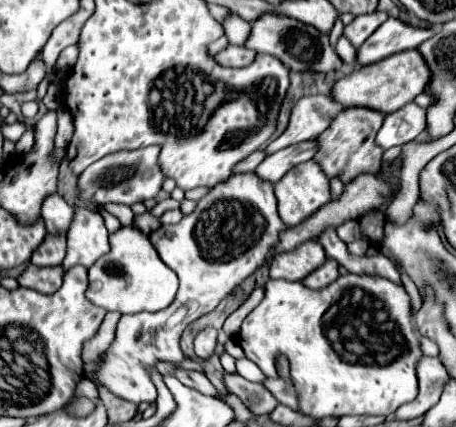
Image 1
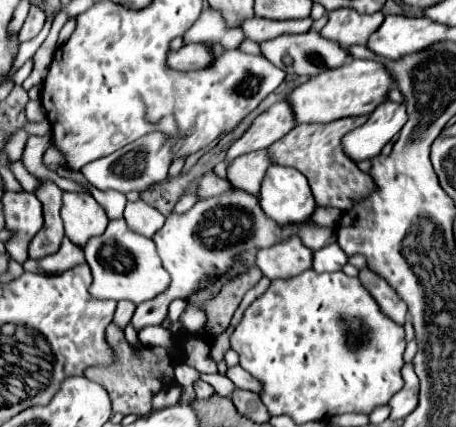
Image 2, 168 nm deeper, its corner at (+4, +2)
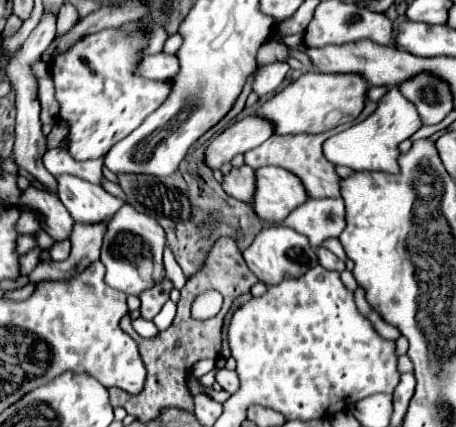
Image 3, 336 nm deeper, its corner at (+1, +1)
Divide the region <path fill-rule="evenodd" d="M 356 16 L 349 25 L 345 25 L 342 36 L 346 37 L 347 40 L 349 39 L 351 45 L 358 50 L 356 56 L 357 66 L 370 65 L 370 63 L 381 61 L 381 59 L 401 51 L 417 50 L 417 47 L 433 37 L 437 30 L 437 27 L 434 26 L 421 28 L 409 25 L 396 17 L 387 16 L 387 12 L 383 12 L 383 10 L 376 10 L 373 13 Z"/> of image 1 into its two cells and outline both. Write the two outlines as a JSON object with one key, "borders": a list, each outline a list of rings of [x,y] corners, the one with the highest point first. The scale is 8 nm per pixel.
{"borders":[[[[383,10],[356,16],[349,25],[345,25],[342,36],[346,37],[347,40],[349,39],[351,45],[358,50],[362,43],[388,19],[388,16],[387,12],[383,12]]],[[[388,16],[362,43],[357,51],[357,66],[370,65],[400,53],[415,49],[435,35],[437,27],[421,28],[409,25],[396,17]]]]}

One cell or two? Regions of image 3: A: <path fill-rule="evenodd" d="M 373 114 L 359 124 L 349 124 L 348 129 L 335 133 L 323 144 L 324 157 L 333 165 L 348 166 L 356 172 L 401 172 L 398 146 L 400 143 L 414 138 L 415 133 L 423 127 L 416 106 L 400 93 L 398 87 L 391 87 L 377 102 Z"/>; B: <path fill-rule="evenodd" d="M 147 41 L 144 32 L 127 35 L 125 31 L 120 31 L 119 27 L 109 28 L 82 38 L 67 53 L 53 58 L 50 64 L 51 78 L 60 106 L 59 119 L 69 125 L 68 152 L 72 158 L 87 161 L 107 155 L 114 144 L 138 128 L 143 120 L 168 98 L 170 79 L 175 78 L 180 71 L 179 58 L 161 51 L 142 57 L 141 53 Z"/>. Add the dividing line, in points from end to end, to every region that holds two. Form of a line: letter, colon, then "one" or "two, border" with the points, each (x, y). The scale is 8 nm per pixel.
A: one
B: two, border (142, 57), (135, 67), (134, 73), (137, 76), (169, 81)

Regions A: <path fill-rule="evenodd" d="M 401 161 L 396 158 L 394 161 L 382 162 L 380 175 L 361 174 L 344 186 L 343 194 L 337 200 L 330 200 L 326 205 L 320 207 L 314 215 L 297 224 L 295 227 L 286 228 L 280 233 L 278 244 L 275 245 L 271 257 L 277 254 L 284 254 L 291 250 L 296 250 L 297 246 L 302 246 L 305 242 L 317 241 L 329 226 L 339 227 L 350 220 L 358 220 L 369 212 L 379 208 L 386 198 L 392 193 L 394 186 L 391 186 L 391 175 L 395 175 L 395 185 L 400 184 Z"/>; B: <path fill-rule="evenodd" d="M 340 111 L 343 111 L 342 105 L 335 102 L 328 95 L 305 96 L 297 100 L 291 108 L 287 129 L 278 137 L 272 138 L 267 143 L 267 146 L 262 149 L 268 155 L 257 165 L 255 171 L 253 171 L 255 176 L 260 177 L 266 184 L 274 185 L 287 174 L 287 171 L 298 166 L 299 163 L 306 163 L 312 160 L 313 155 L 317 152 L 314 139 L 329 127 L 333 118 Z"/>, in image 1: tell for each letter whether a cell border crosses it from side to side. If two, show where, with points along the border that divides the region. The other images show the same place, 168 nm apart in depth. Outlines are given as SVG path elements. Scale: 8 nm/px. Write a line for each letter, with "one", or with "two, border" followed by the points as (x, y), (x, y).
A: one
B: two, border (313, 140), (308, 139), (284, 146), (268, 154)

